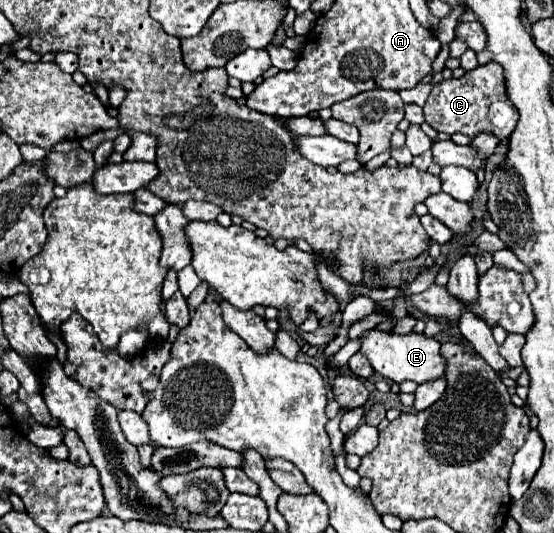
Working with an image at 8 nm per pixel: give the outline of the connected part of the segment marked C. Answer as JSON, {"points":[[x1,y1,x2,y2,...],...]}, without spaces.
{"points":[[497,62,477,66,475,70,465,72,465,76,459,80,449,78,449,80,437,82,423,106,423,112,425,112,427,124,433,126,437,132,445,132,445,134,459,132,459,134,467,134,469,138,475,138,481,132,489,132,505,140,515,128,519,118,517,108,507,98,503,66]]}

